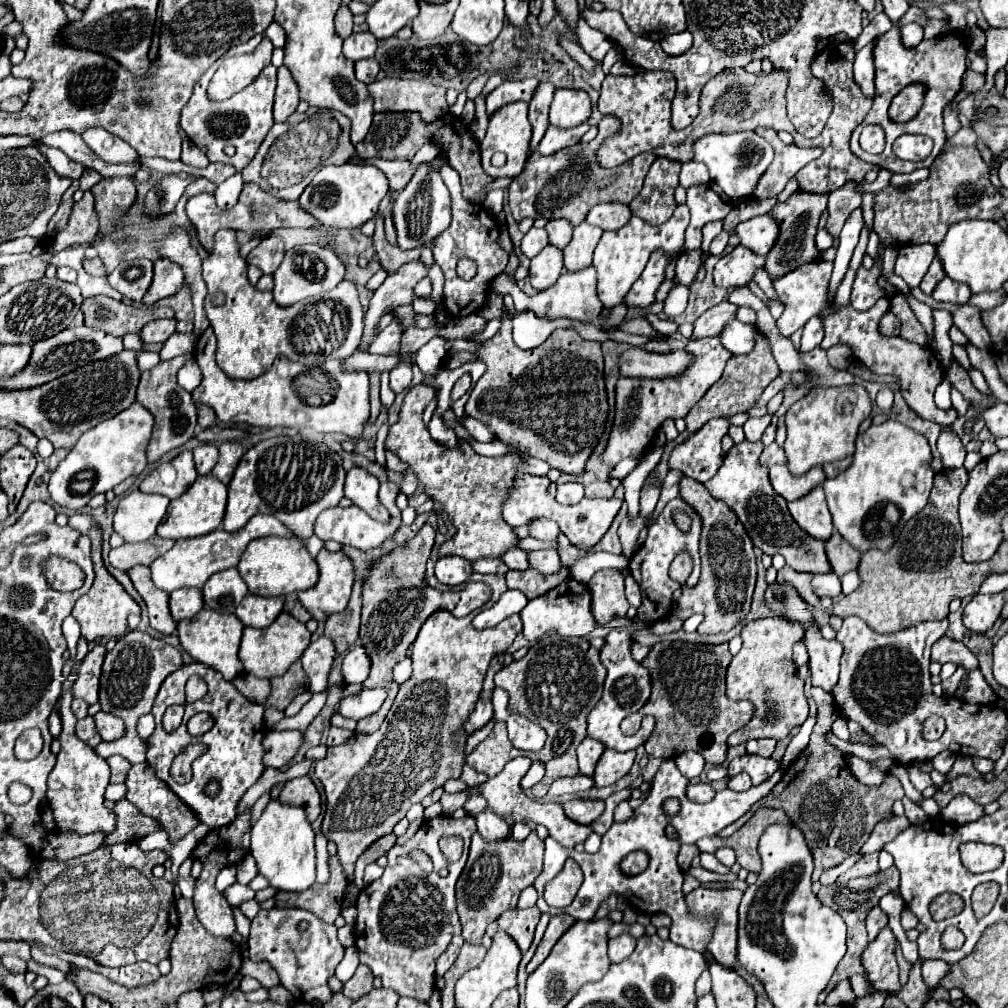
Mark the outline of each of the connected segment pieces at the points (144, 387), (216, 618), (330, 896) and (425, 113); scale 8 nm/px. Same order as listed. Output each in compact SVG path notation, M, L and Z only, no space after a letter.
M179 356L169 362L159 362L151 370L141 374L141 382L137 386L137 402L143 404L153 416L155 416L155 426L153 426L153 436L147 446L147 460L155 462L163 454L167 454L173 448L183 446L189 442L195 434L197 426L197 408L191 400L191 394L177 384L177 372L179 368L189 360L191 356Z
M201 610L193 620L179 622L177 634L181 640L181 646L187 654L191 654L197 662L211 666L213 670L221 672L225 680L233 680L239 672L243 672L243 664L237 656L239 642L243 634L243 624L235 614L219 614L215 610Z
M329 856L329 872L331 876L327 884L313 884L305 892L277 892L277 908L305 908L319 916L323 922L333 924L339 916L347 888L347 878L337 856Z
M383 78L383 80L369 84L369 92L375 100L375 112L419 112L425 122L435 122L449 110L445 102L445 88L423 82L423 80Z

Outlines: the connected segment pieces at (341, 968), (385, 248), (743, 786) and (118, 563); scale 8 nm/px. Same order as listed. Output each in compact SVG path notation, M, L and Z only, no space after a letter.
M351 946L351 948L347 948L347 950L345 950L345 958L343 958L343 960L341 960L341 964L337 966L337 978L345 984L345 982L353 976L353 972L357 970L357 966L359 966L357 948L355 948L355 946Z
M375 214L373 244L375 244L375 250L377 250L377 254L379 254L381 266L383 266L387 272L397 270L401 264L405 264L405 262L409 262L409 260L415 260L415 258L419 258L419 254L421 254L421 248L401 250L399 246L389 244L389 242L385 240L385 234L383 234L383 214Z
M737 774L737 776L731 776L729 782L727 782L727 788L733 790L733 792L745 792L751 788L751 778L745 776L745 774Z
M151 536L145 542L137 542L137 544L123 544L119 548L113 548L109 552L109 562L111 566L127 572L133 566L141 564L141 566L151 566L155 558L159 558L161 554L165 554L167 550L171 550L175 544L175 540L165 540L159 536Z

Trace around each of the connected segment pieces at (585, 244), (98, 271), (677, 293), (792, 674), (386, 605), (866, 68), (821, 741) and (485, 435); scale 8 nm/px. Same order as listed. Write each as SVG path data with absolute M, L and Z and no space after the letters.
M581 222L579 226L575 226L573 240L563 250L565 268L569 272L577 272L577 270L583 270L585 266L591 266L591 256L601 234L603 230L599 226L591 226L587 222Z
M93 258L93 260L83 260L83 268L87 274L91 276L105 276L105 266L99 258Z
M677 286L669 292L667 300L665 300L665 314L674 317L681 314L687 307L689 298L689 288L687 286Z
M763 618L747 622L741 630L743 648L737 656L733 656L727 668L727 696L731 700L749 700L755 708L753 720L749 720L743 728L733 732L727 740L729 746L743 744L751 738L773 738L783 740L795 726L801 726L809 716L809 704L803 692L805 682L801 680L795 664L793 664L793 644L803 636L803 628L793 620Z
M423 524L423 528L417 532L415 538L407 540L405 544L391 550L387 556L375 560L369 566L369 574L363 580L363 610L361 610L361 628L359 628L359 644L367 650L371 660L371 672L369 678L363 682L363 688L385 688L387 700L383 704L383 710L363 718L361 728L357 732L371 734L379 730L381 720L389 712L397 692L399 684L393 680L393 666L407 656L407 648L415 642L421 626L425 620L435 614L437 610L449 610L453 616L463 618L471 614L473 610L485 606L491 600L491 588L483 582L469 582L463 590L449 590L439 592L435 588L427 588L425 582L425 564L429 560L431 548L435 544L435 528L431 524Z
M873 42L867 44L857 56L855 56L855 74L853 80L855 84L861 88L861 92L867 98L875 96L875 86L873 86L873 76L875 76L875 68L873 68Z
M811 688L811 696L817 702L817 724L813 728L811 740L807 748L799 754L795 762L789 764L785 770L783 778L773 786L773 790L754 804L751 809L741 818L729 824L719 832L721 838L731 836L735 830L739 830L757 808L767 806L767 808L783 808L793 824L797 824L809 842L809 848L813 852L815 860L815 870L813 870L813 880L819 880L821 872L839 866L847 856L857 854L869 834L873 832L875 824L889 814L893 814L891 806L895 800L903 798L903 788L901 782L887 774L885 782L879 788L869 788L857 782L857 778L851 774L849 764L845 760L845 754L831 746L827 742L827 734L831 732L831 724L839 716L839 708L833 700L833 696L821 688Z
M463 420L465 428L469 430L469 434L477 440L477 442L493 442L495 436L489 432L489 428L485 424L481 424L479 420Z

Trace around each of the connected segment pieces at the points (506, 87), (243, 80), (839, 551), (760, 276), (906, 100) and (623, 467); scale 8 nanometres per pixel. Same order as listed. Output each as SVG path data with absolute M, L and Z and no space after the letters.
M523 78L523 80L505 80L501 86L497 86L489 96L487 96L487 114L495 112L497 108L509 104L509 102L529 102L539 80L537 78Z
M263 38L263 42L251 54L223 60L209 84L209 96L213 96L213 100L227 100L235 92L243 90L261 74L265 66L271 64L271 52L273 44L269 38Z
M833 532L833 536L825 542L825 550L827 550L827 556L829 556L829 562L833 566L833 572L837 576L843 576L851 570L857 568L859 564L859 550L853 548L851 544L847 544L837 532Z
M761 268L761 270L757 270L757 276L753 278L755 282L757 282L757 286L765 292L765 296L769 298L769 300L779 300L779 296L777 296L777 292L773 292L773 286L771 286L771 278L769 278L769 274Z
M911 84L903 88L891 102L889 108L891 122L901 122L901 124L909 122L923 106L923 96L925 96L925 88L921 84Z
M625 458L625 460L621 460L619 464L615 464L613 468L611 468L611 472L609 472L609 478L625 478L633 468L637 466L637 458Z

